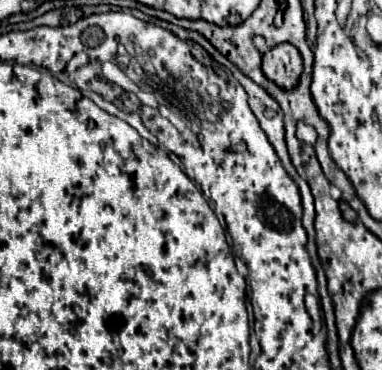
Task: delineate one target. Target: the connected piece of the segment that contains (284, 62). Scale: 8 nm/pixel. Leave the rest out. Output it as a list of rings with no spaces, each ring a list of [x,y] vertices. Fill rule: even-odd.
[[[278,44],[262,56],[262,72],[280,88],[294,88],[302,74],[302,56],[292,44]]]

